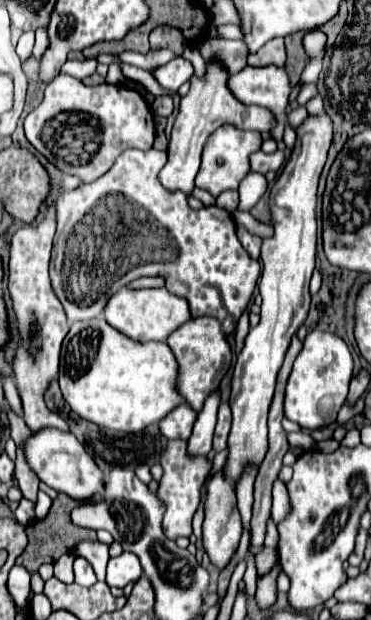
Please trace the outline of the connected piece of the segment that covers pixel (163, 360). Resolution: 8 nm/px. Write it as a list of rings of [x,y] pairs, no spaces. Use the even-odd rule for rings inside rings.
[[[100,317],[72,323],[62,343],[58,381],[66,403],[82,419],[118,435],[144,431],[182,405],[184,397],[176,391],[176,377],[176,357],[166,343],[138,343]]]

